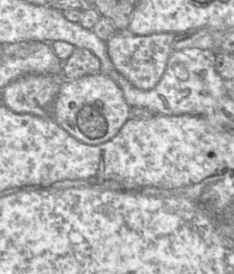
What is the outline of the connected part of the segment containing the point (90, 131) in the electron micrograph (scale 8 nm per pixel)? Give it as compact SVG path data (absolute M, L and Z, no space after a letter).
M99 72L62 82L54 104L54 120L78 141L98 145L112 139L120 131L129 119L130 108L120 87Z

